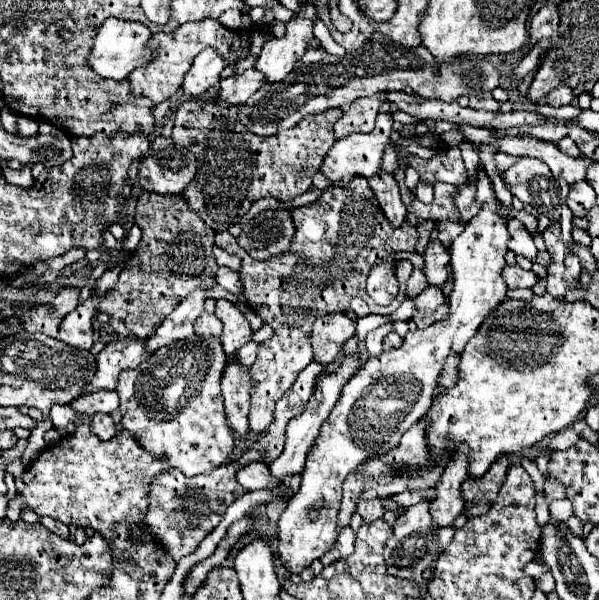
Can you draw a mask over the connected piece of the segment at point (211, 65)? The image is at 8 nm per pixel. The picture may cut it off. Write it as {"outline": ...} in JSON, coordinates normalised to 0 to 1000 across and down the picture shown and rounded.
{"outline":[[[352,80],[339,83],[336,90],[326,93],[322,110],[309,123],[309,137],[302,143],[306,157],[319,163],[339,160],[346,150],[366,140],[366,123],[372,113],[376,113],[372,100],[366,97],[366,90],[359,90],[359,83]]]}

